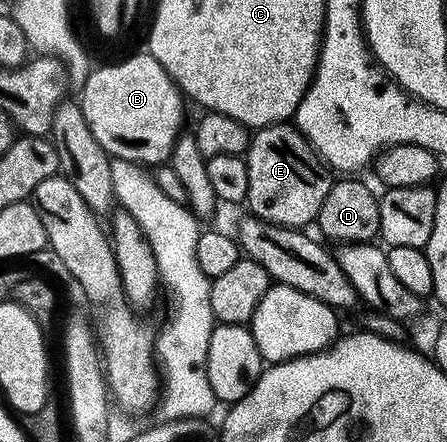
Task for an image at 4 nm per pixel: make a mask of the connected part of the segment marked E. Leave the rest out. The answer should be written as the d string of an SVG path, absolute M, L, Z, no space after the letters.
M295 123L267 124L265 128L255 129L244 161L250 177L246 208L251 215L283 228L301 230L307 229L307 224L311 225L317 219L334 176Z

